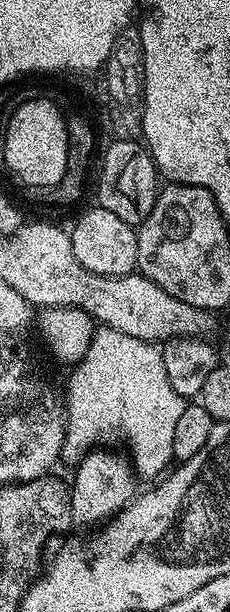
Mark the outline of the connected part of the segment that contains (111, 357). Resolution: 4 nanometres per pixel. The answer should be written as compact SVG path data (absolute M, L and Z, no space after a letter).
M101 327L94 332L87 355L72 366L70 373L73 374L69 377L69 405L67 401L60 460L77 463L90 451L104 446L101 445L104 441L122 441L129 448L127 457L138 478L160 478L170 468L169 461L174 460L171 439L175 436L179 415L183 415L187 404L186 398L179 396L167 379L167 367L163 367L160 348L154 342L135 339L135 335L123 335L123 331Z

